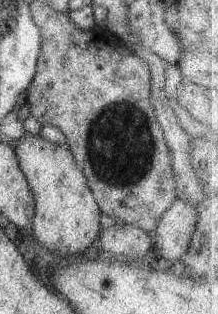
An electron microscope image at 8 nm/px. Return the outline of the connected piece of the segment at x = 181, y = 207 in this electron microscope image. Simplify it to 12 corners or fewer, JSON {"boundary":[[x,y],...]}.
{"boundary":[[176,197],[154,229],[157,256],[179,259],[196,206]]}

